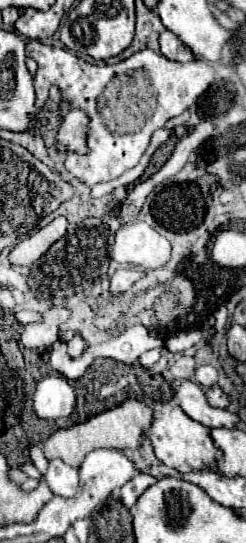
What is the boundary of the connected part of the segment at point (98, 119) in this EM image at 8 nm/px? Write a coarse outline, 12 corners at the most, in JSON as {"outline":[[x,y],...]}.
{"outline":[[27,44],[37,106],[57,86],[85,110],[83,184],[139,164],[157,128],[217,82],[205,60],[153,50],[97,66]]}

